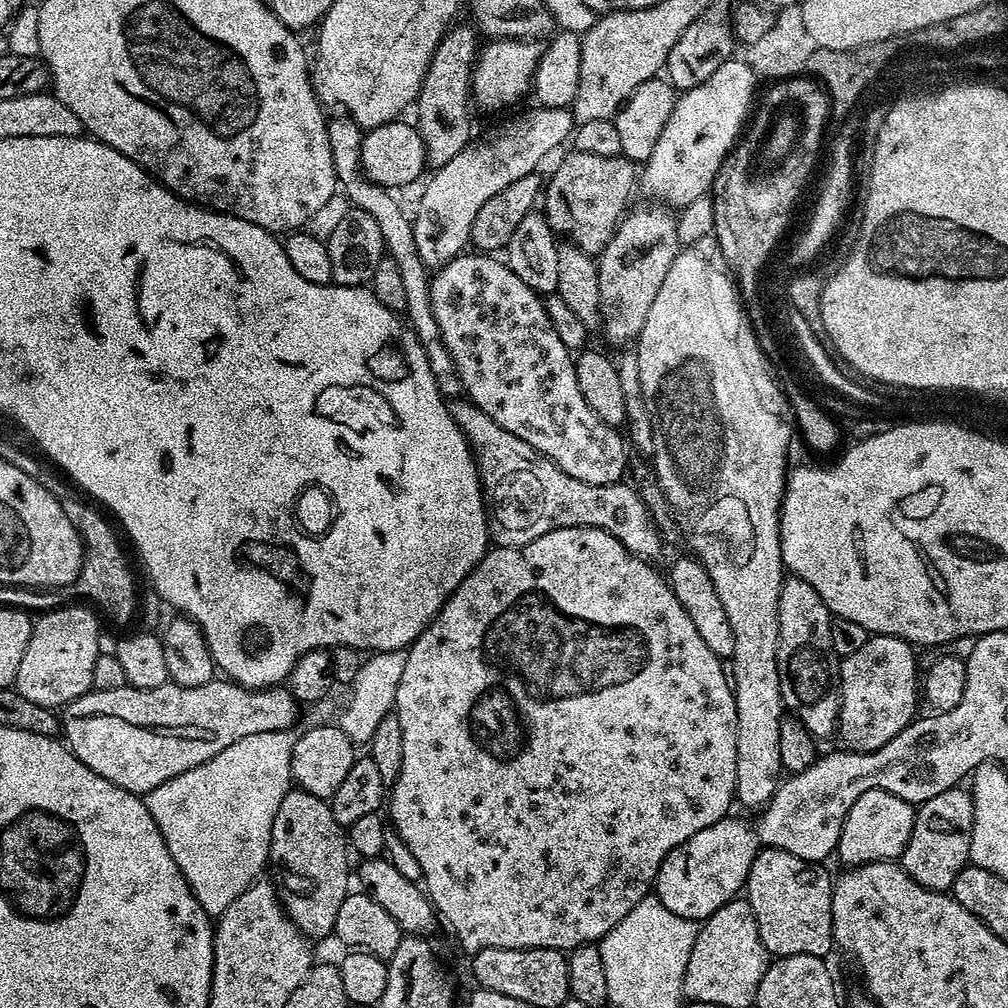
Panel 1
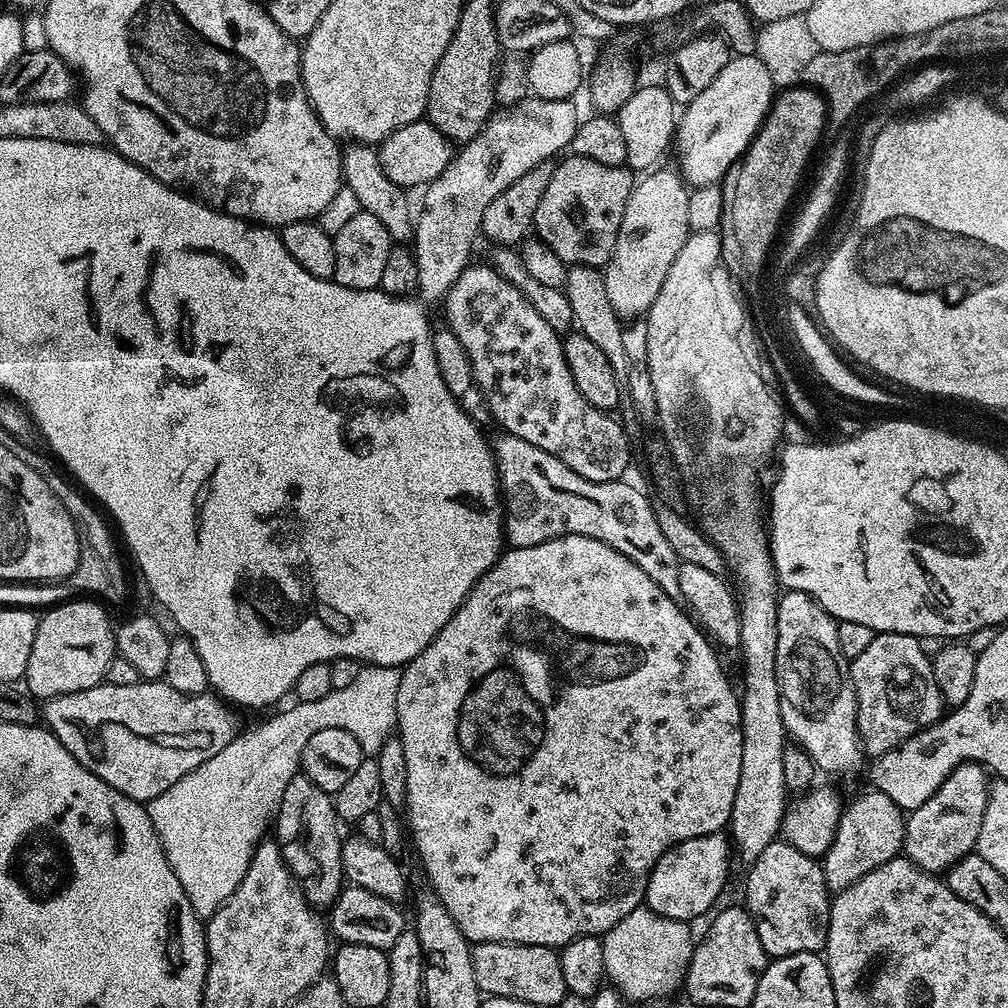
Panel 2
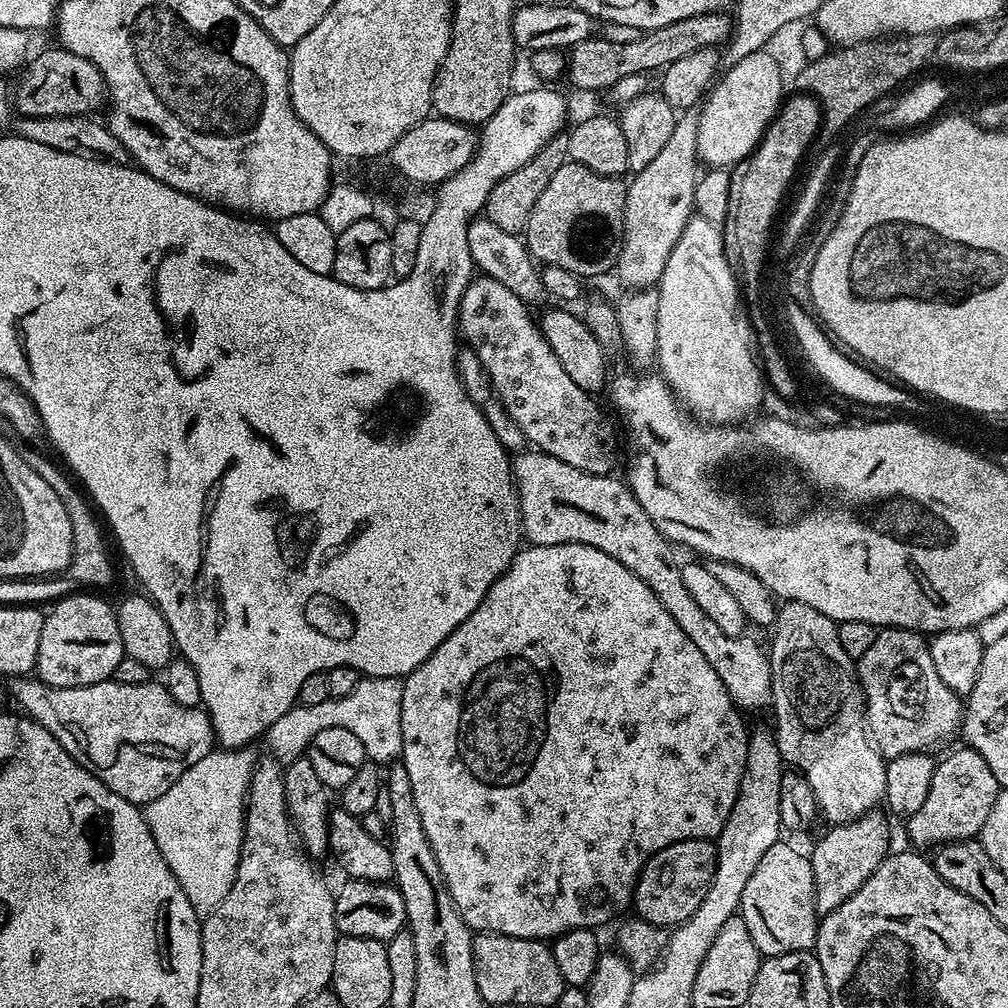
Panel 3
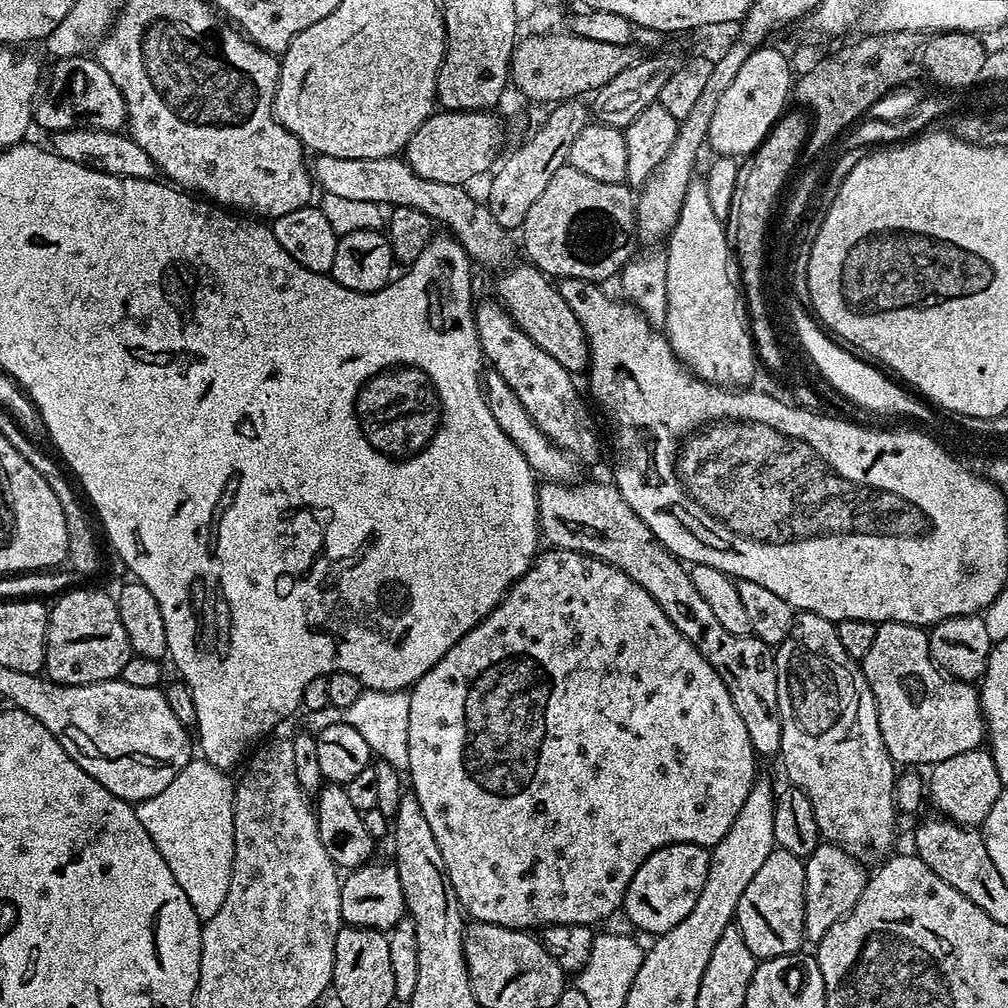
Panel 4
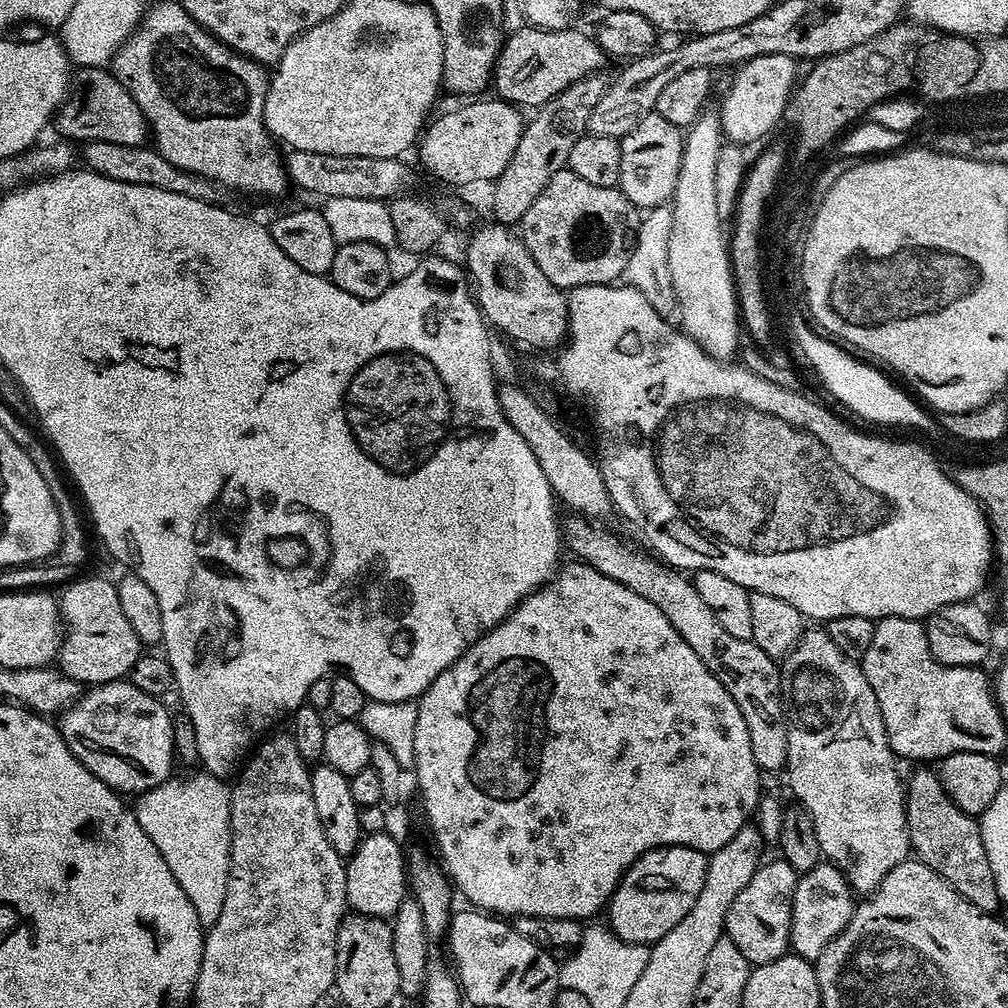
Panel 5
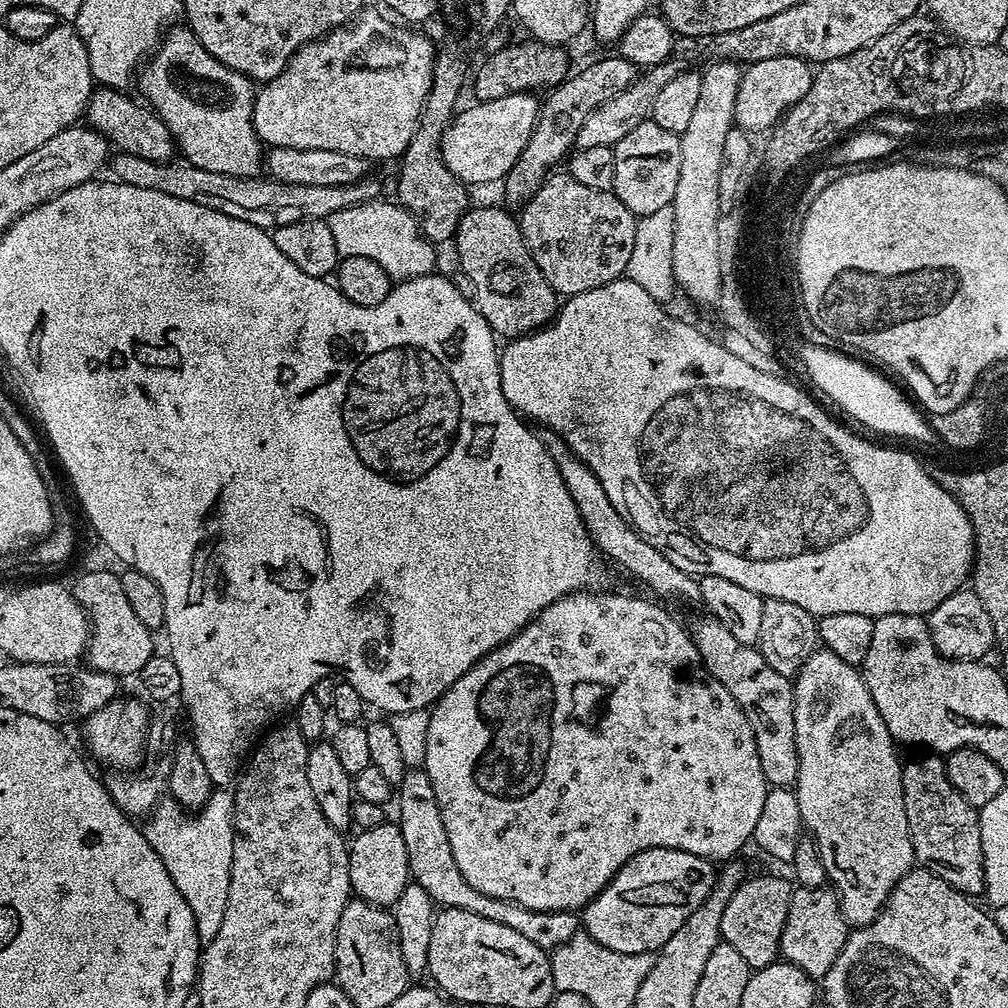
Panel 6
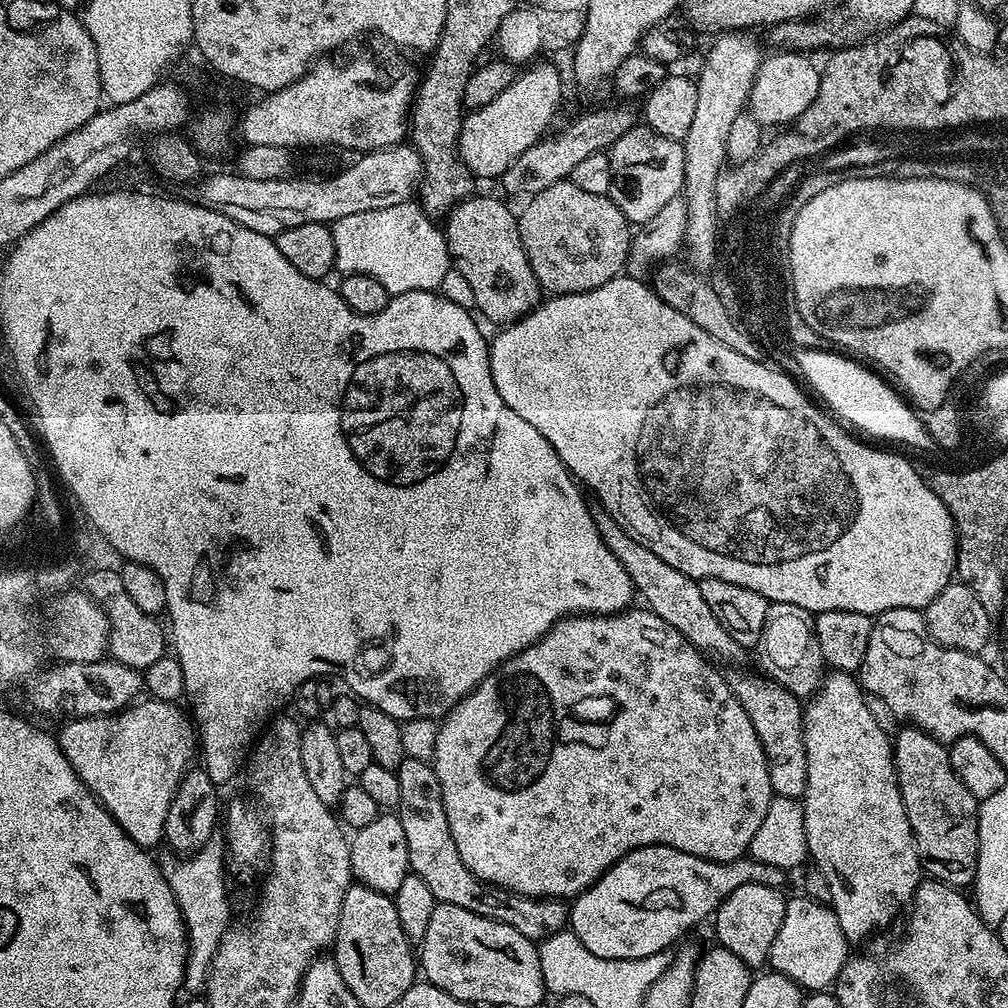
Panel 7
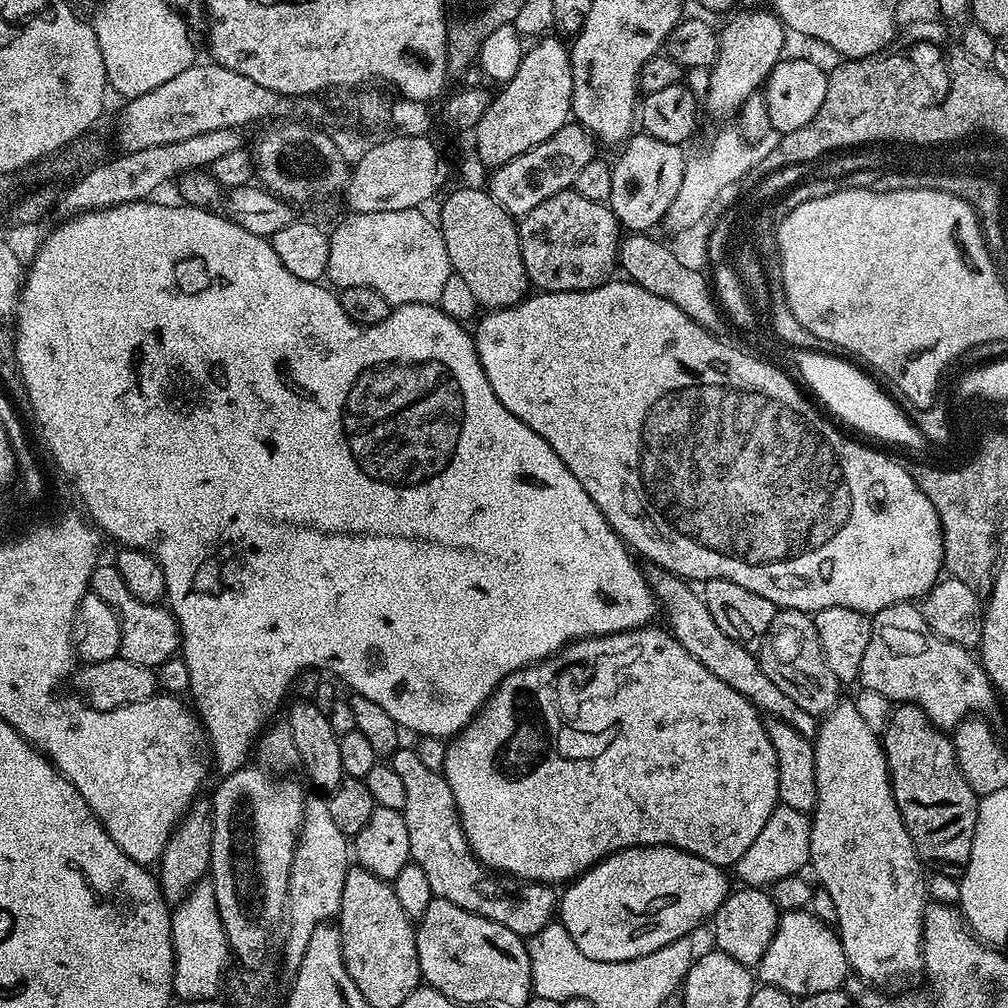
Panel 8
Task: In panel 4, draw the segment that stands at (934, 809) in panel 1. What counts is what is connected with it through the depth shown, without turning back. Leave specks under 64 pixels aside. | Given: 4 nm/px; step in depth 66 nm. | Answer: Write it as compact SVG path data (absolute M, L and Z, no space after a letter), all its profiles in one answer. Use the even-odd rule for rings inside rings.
M983 747L974 750L966 750L954 754L954 758L946 758L942 762L931 765L929 775L926 780L926 796L932 804L937 808L941 817L947 818L954 824L962 824L965 826L983 825L984 819L990 814L990 810L994 806L994 802L998 802L1001 792L1005 791L1006 785L1000 781L998 770L994 766L994 758L991 751L985 750Z

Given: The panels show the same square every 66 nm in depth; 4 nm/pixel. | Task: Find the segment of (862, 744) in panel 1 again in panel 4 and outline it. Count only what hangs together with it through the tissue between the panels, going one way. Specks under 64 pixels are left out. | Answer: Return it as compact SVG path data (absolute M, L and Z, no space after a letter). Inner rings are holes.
M883 621L874 642L862 661L864 677L874 694L882 742L890 758L900 766L931 766L954 754L981 747L986 740L984 713L980 710L979 691L971 683L954 680L940 671L930 658L928 632L923 627L902 622Z

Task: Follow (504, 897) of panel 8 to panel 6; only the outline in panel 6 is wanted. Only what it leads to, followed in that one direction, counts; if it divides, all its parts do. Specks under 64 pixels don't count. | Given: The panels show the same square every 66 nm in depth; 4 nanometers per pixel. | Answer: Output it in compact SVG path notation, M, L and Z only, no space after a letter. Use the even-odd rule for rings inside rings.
M423 767L407 769L398 786L398 800L400 796L400 817L398 823L402 842L406 842L408 855L408 871L411 879L438 906L466 910L470 914L482 914L482 918L490 918L490 922L502 922L502 926L510 926L510 930L518 930L518 934L526 934L530 942L538 947L551 950L570 942L576 933L581 931L582 920L576 912L539 912L523 908L509 900L490 898L462 878L462 870L458 870L458 862L454 862L454 854L450 854L450 842L446 838L446 830L442 826L442 814L438 810L434 799L434 786L430 786L430 778Z

